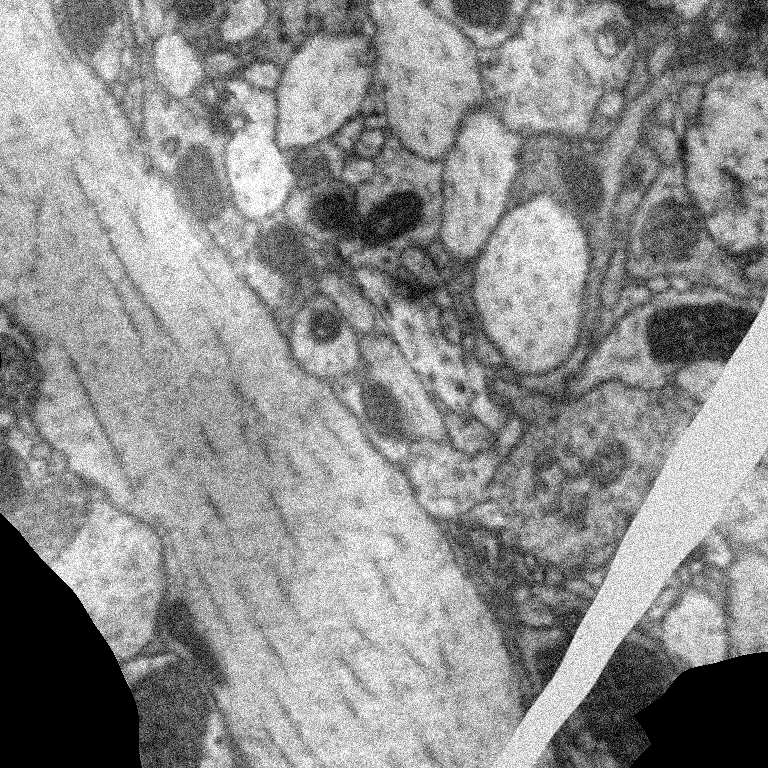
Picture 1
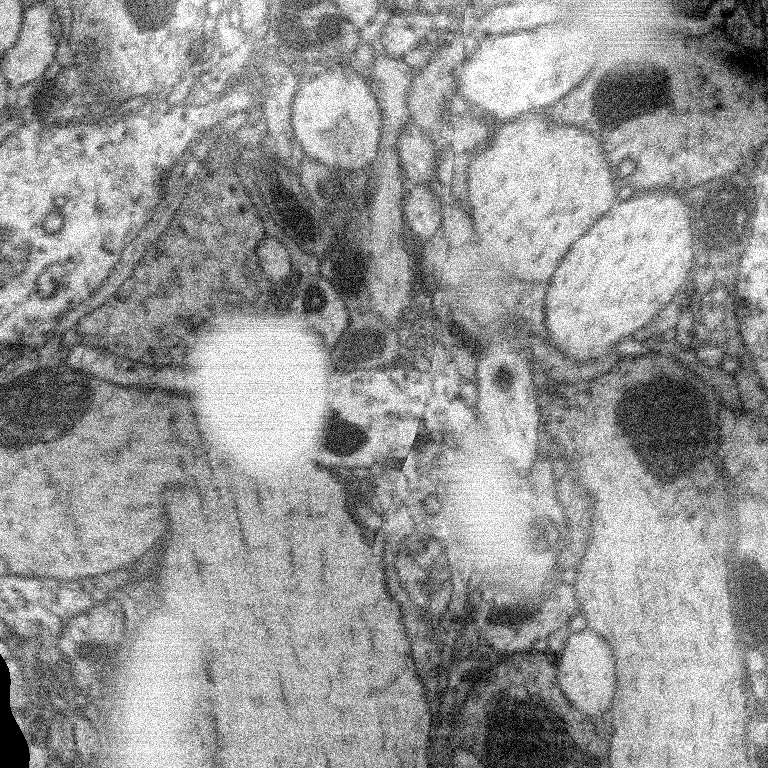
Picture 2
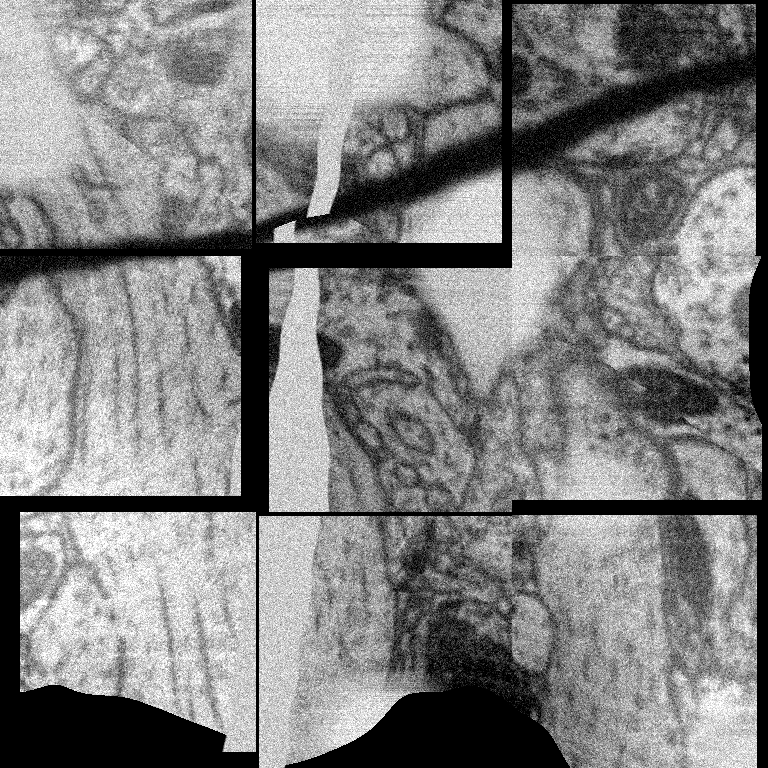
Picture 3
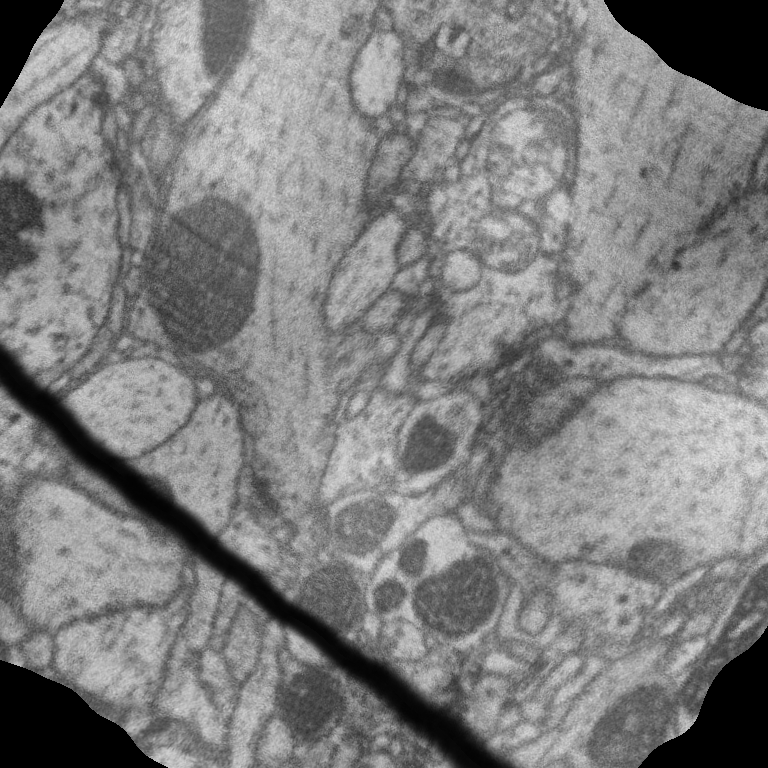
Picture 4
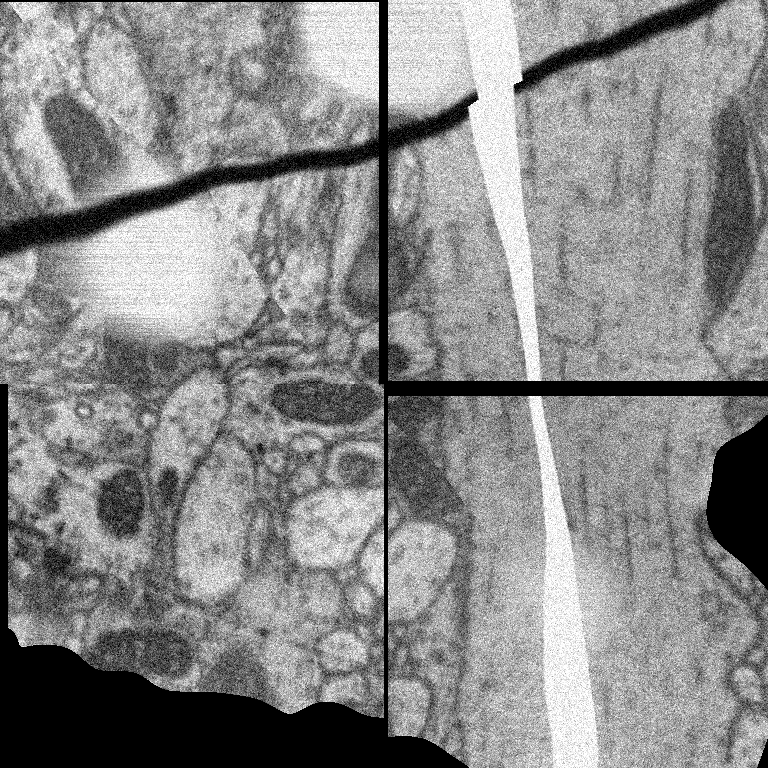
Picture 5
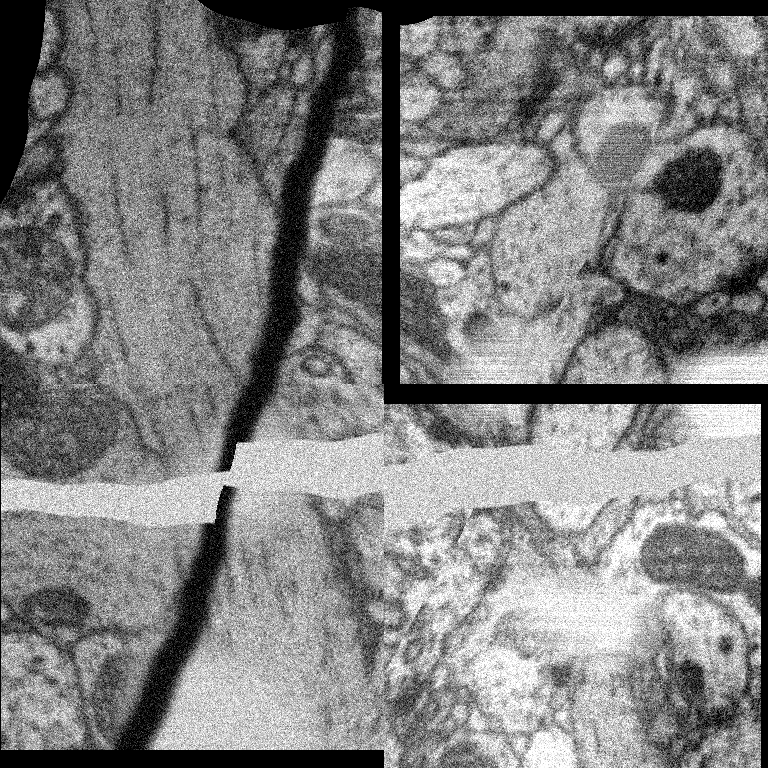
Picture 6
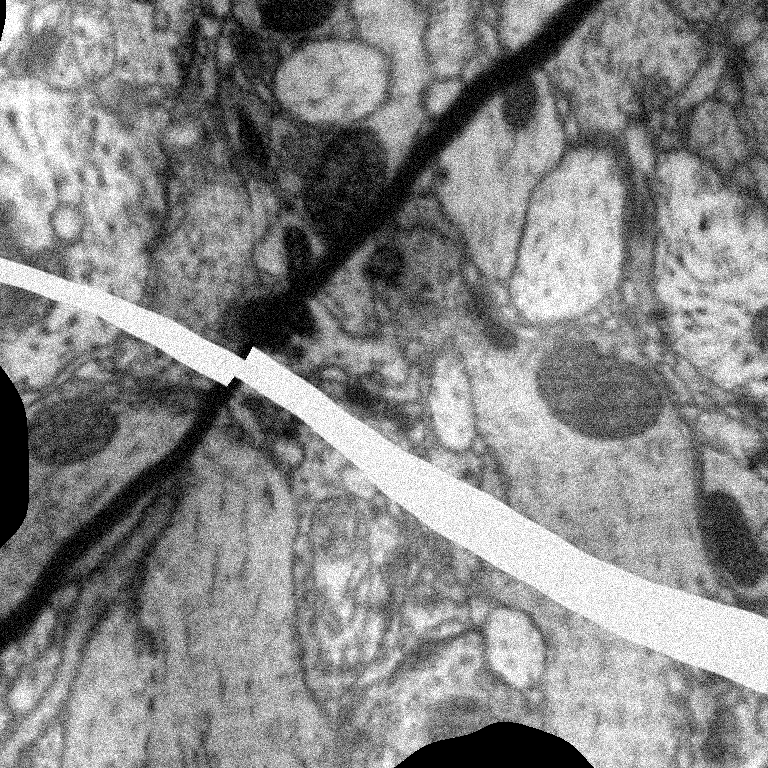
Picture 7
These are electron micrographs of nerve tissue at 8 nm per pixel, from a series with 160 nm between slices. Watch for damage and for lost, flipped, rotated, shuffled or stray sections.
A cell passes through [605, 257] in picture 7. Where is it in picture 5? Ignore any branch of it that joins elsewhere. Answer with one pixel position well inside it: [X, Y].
[219, 282]

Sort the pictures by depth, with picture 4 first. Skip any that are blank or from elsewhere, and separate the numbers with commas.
4, 7, 2, 3, 6, 1, 5

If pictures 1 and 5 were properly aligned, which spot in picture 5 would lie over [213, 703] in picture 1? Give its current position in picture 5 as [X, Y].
[746, 79]

